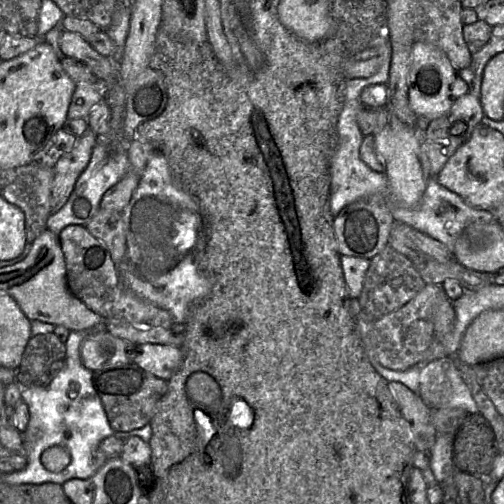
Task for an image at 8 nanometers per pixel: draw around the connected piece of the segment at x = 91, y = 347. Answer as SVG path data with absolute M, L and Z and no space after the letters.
M96 326L88 330L88 336L80 346L80 358L82 364L91 371L105 368L120 367L134 363L137 354L137 345L125 339L113 336L108 331L104 331L104 326Z

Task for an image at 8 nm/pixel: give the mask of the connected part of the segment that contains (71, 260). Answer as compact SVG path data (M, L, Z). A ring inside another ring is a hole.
M68 225L58 235L65 258L66 279L69 291L90 310L103 318L109 316L119 273L111 253L101 240L95 238L84 226Z

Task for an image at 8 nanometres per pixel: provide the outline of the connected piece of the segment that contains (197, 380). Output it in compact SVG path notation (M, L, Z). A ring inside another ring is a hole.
M206 373L194 374L187 384L187 395L195 410L220 410L221 390L218 383Z

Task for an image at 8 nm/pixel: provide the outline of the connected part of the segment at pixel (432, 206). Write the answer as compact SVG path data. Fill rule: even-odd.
M436 178L429 179L419 207L415 209L407 209L391 205L389 205L389 207L395 222L405 223L441 242L452 254L455 242L466 226L473 222L496 222L496 218L491 211L470 205L458 194L439 184ZM445 208L446 210L449 209L449 211L443 214Z

